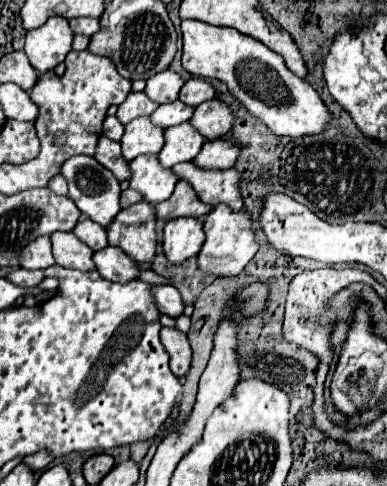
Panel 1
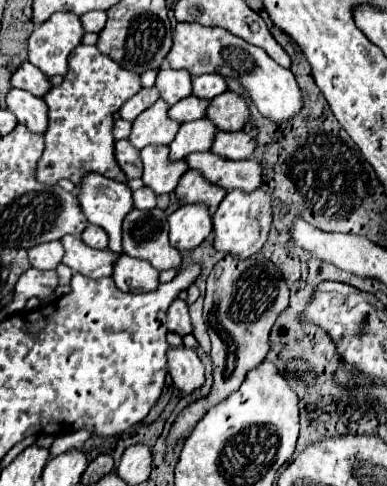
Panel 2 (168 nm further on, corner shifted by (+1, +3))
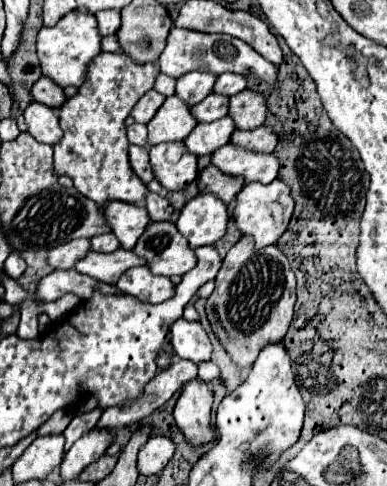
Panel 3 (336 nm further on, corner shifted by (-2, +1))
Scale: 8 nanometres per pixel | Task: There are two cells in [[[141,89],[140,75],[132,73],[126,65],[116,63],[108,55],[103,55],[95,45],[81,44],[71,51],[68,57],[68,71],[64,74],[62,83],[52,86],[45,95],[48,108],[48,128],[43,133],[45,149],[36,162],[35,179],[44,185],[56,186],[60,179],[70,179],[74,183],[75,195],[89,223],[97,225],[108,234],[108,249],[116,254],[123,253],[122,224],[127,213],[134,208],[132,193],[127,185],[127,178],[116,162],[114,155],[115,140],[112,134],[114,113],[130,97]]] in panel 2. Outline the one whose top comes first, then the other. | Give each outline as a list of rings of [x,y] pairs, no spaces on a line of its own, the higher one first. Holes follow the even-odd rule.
[[[95,45],[76,46],[68,57],[68,71],[62,83],[43,95],[48,108],[48,128],[43,133],[45,149],[36,162],[35,179],[51,186],[56,186],[60,179],[70,179],[78,186],[86,173],[95,172],[127,183],[114,155],[112,116],[140,89],[140,75],[132,73],[126,65],[103,55]]]
[[[86,173],[74,191],[79,205],[89,223],[97,225],[108,234],[108,249],[116,254],[123,253],[122,224],[127,213],[134,208],[132,193],[127,183],[112,180],[101,173]]]

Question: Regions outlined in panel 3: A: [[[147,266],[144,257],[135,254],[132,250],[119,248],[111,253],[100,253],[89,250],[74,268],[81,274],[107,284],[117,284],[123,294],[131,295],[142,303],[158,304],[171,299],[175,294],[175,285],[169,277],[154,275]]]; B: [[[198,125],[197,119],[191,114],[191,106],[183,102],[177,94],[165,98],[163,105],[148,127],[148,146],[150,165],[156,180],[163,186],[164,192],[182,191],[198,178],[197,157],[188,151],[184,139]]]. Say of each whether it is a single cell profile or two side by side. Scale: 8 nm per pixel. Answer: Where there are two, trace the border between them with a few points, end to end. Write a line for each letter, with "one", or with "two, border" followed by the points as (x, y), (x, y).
A: two, border (145, 266), (140, 265), (128, 268), (115, 283)
B: two, border (183, 141), (159, 142), (148, 148)

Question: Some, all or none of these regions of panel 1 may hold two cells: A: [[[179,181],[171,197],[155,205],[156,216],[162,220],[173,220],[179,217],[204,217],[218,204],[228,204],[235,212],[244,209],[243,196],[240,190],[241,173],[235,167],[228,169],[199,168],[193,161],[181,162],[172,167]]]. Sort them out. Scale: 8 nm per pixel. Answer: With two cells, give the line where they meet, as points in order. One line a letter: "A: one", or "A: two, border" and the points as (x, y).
A: two, border (179, 179), (184, 179), (205, 203), (213, 206)

